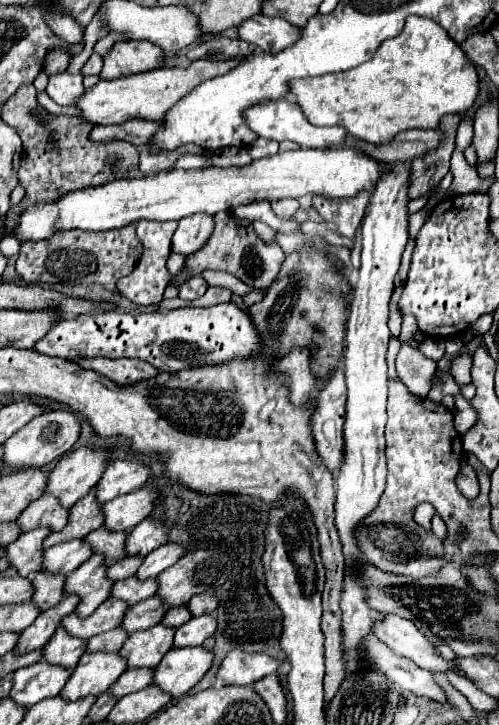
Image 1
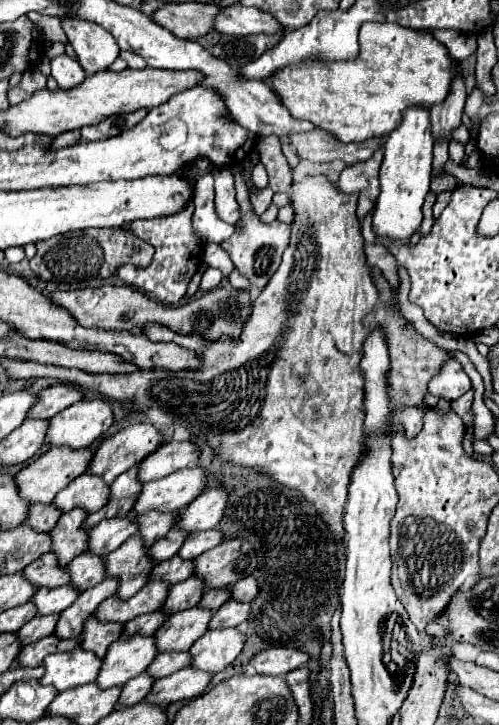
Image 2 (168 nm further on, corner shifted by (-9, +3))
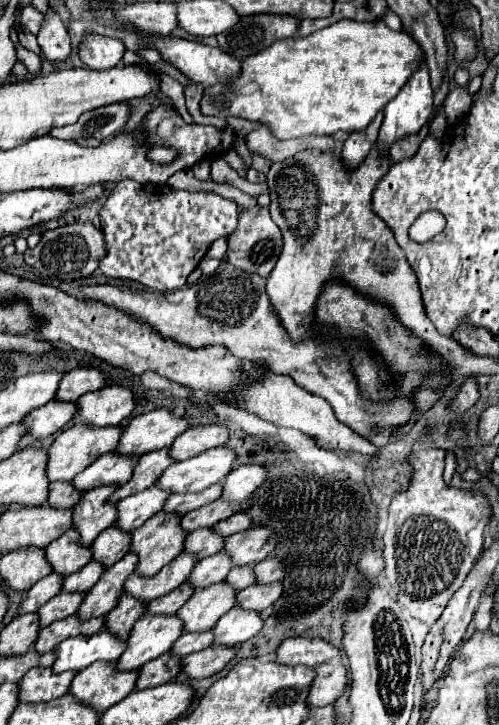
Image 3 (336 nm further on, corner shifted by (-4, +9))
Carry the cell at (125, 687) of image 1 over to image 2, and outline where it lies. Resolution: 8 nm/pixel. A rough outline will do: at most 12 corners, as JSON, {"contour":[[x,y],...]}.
{"contour":[[187,651],[159,653],[147,673],[167,677],[191,663]]}

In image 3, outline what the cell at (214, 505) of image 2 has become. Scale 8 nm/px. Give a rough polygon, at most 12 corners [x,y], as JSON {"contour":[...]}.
{"contour":[[260,465],[234,467],[222,481],[222,499],[242,503],[266,477]]}

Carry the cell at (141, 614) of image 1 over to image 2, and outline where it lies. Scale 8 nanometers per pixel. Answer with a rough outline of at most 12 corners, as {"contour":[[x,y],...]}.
{"contour":[[199,577],[171,587],[163,609],[177,613],[201,601],[207,587]]}

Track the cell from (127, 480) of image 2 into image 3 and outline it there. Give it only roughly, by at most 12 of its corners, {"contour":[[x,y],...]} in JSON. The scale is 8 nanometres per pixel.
{"contour":[[168,449],[138,459],[130,481],[118,487],[110,503],[152,487],[172,465]]}

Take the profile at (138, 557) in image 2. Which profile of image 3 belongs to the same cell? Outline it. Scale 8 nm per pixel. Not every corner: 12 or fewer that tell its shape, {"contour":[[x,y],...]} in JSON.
{"contour":[[156,513],[130,535],[136,575],[182,553],[180,515]]}

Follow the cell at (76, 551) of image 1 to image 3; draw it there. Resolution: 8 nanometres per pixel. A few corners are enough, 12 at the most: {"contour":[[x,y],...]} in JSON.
{"contour":[[154,487],[116,503],[114,527],[134,531],[156,515],[166,493]]}

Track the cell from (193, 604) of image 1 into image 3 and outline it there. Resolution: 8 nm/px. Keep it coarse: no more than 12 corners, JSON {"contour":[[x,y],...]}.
{"contour":[[276,559],[256,563],[258,585],[282,579],[282,563]]}

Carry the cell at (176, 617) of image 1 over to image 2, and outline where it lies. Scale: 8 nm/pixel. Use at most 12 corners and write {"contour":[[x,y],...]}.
{"contour":[[231,587],[209,589],[199,607],[219,609],[231,599]]}

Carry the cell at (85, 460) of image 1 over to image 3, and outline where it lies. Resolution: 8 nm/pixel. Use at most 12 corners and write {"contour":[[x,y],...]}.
{"contour":[[168,409],[132,417],[114,449],[138,457],[188,427]]}

